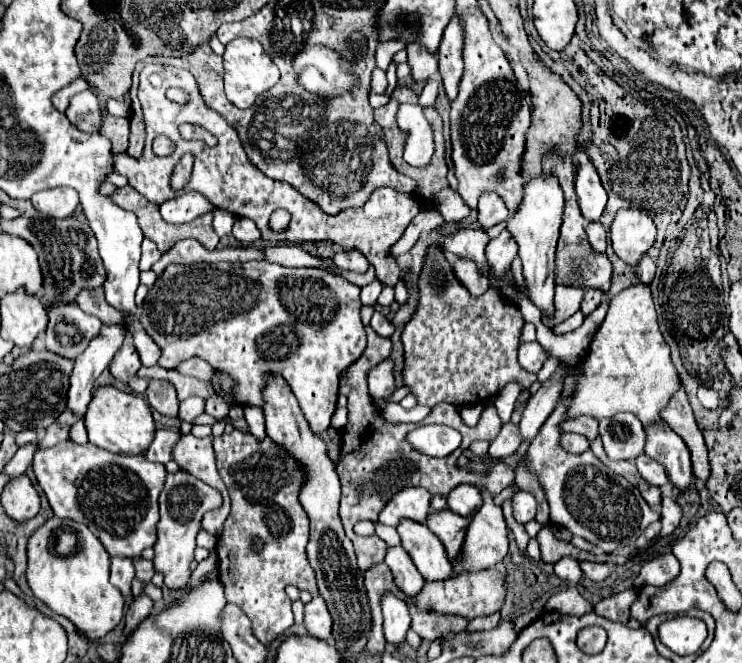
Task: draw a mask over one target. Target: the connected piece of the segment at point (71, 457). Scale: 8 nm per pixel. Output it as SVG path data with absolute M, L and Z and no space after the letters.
M64 440L52 448L38 450L32 470L52 512L62 520L68 518L86 524L112 558L136 558L144 548L156 544L156 524L160 520L158 496L166 480L162 464L152 464L142 454L112 454L92 442L76 444Z

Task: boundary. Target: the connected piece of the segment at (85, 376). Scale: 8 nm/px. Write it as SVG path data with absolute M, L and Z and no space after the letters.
M102 326L100 338L94 338L88 350L84 350L80 358L76 358L68 388L68 410L76 416L84 418L88 402L92 400L94 380L112 362L116 350L124 342L124 336L126 330L122 326Z

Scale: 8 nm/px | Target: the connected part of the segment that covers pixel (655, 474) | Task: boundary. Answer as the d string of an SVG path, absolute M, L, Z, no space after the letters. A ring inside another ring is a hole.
M640 454L640 456L634 460L634 464L636 464L640 476L642 476L648 484L652 484L652 486L662 486L662 484L668 482L668 476L664 474L664 468L662 468L658 462L654 462L652 458L648 458L648 454Z

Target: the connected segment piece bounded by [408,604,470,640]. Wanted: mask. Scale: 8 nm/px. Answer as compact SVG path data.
M410 604L408 608L414 632L428 640L436 640L438 636L448 632L464 632L470 624L470 620L460 614L436 614L434 610L422 610L416 604Z

